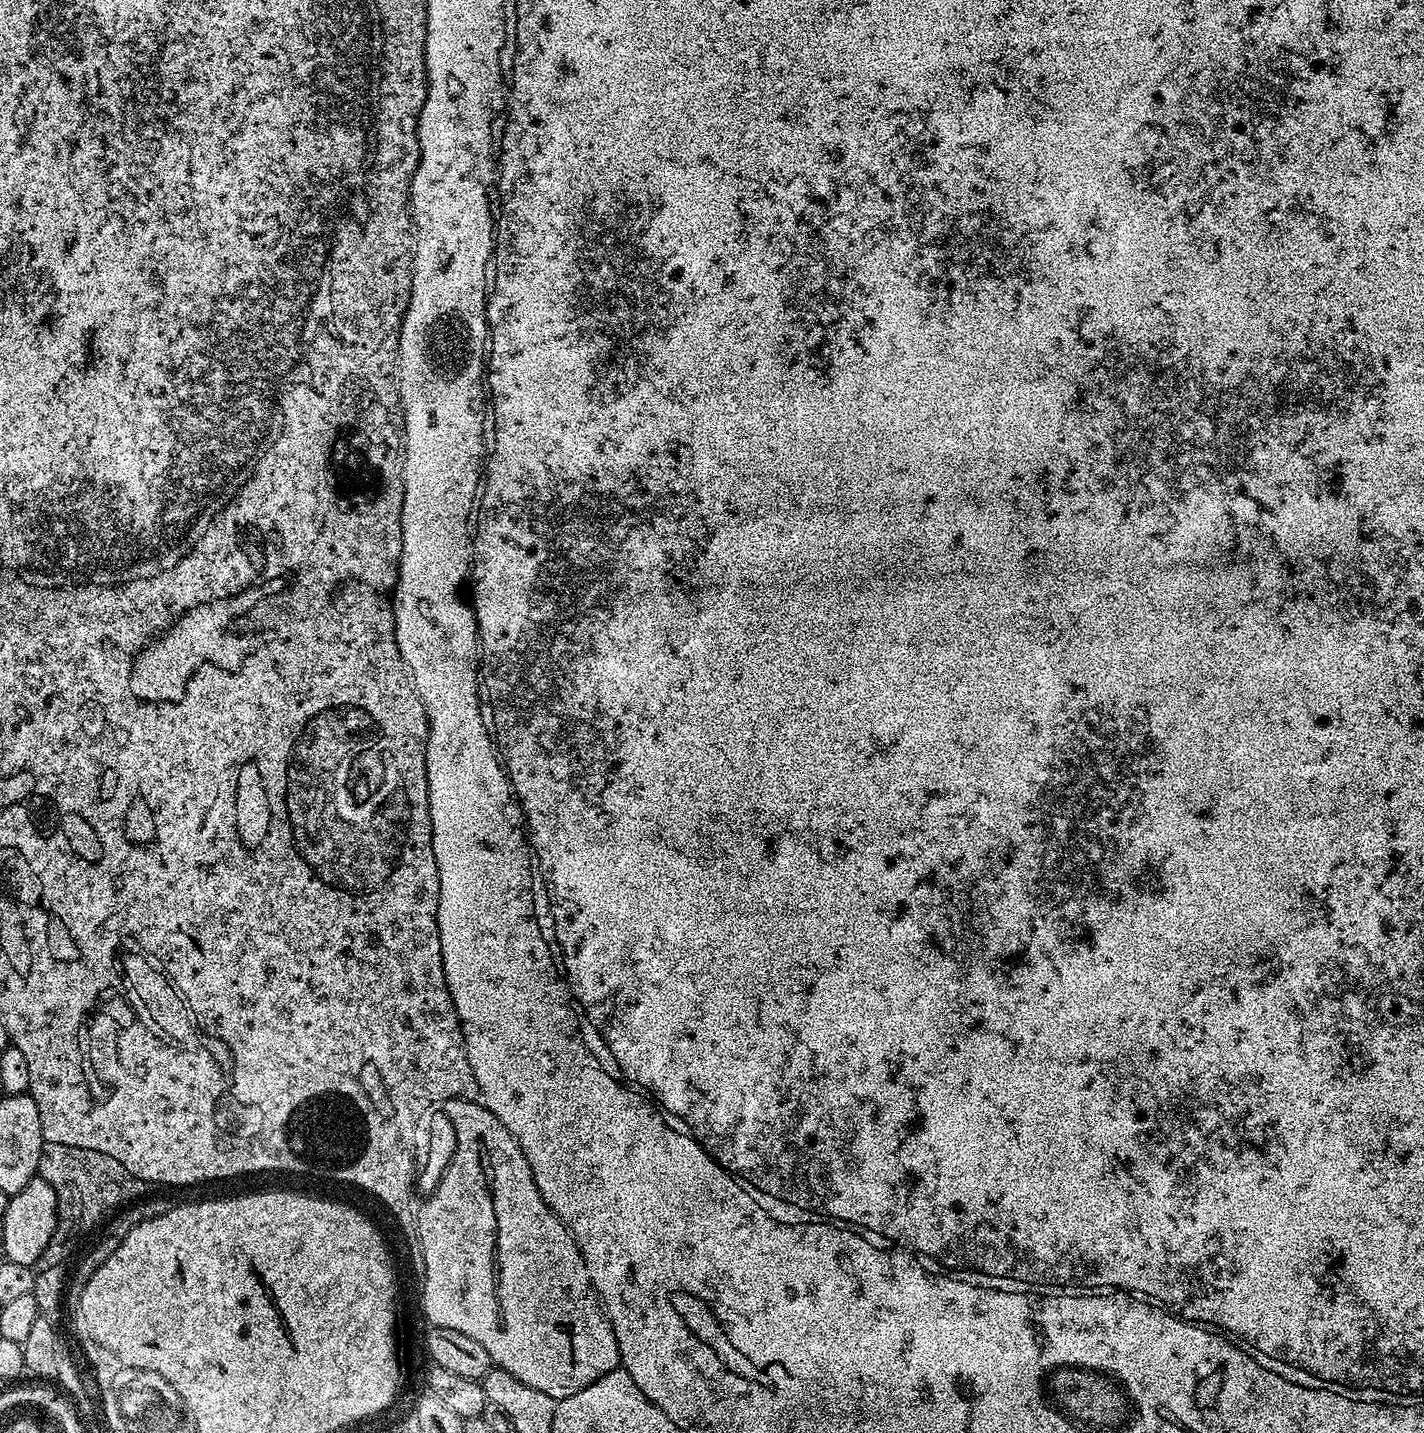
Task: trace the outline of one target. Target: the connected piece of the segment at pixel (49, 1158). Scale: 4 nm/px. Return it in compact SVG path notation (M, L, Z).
M45 1142L36 1171L43 1180L50 1182L50 1186L54 1186L56 1195L54 1234L34 1265L40 1274L52 1272L59 1264L66 1263L80 1236L86 1235L91 1228L99 1229L113 1214L145 1199L150 1191L148 1181L130 1174L118 1158L98 1154L98 1150L82 1150L82 1146L62 1146L62 1142Z

